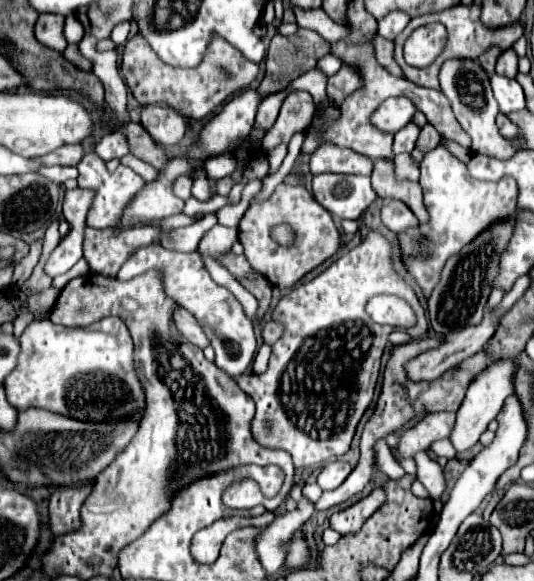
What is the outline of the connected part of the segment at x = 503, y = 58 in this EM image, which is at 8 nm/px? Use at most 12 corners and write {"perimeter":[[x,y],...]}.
{"perimeter":[[514,49],[502,51],[496,73],[514,77],[518,73],[518,55]]}

